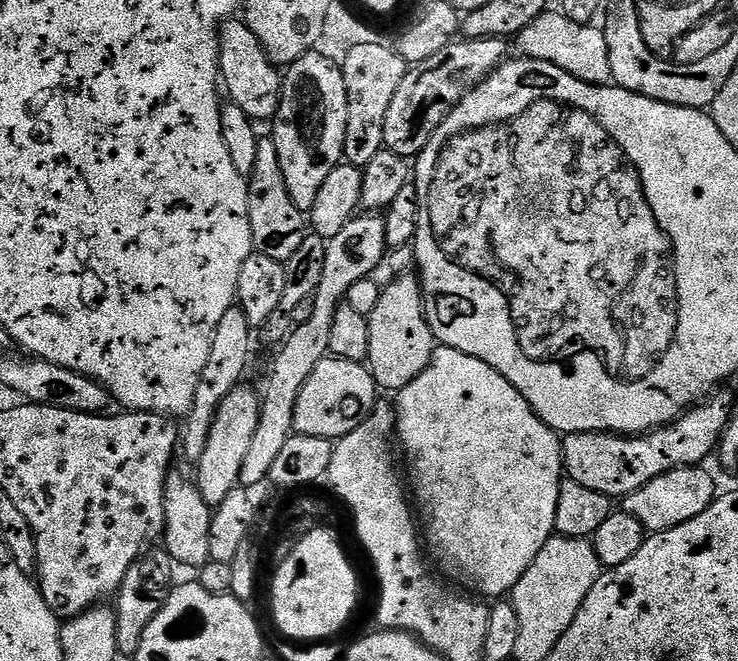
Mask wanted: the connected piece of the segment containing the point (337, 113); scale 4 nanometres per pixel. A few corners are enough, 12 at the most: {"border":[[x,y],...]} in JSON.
{"border":[[287,65],[270,124],[290,198],[311,210],[344,160],[344,70]]}

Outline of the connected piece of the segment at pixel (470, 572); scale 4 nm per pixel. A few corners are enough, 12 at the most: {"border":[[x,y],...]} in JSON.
{"border":[[437,347],[395,397],[428,540],[507,597],[556,532],[561,437]]}

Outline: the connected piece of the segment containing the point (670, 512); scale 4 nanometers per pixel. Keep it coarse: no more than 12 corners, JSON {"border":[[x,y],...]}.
{"border":[[707,467],[675,468],[623,497],[645,533],[698,518],[718,495]]}

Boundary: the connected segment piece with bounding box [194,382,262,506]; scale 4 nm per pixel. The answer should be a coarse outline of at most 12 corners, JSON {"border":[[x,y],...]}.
{"border":[[241,382],[218,406],[194,479],[213,506],[240,484],[262,396]]}

